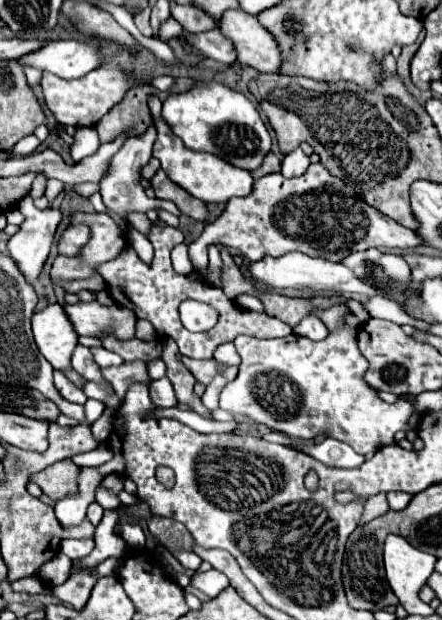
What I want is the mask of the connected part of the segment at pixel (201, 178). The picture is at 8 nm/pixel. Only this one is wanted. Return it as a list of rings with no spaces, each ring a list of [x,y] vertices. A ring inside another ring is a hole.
[[[149,96],[148,105],[153,119],[153,123],[158,130],[158,138],[154,142],[154,156],[160,160],[162,170],[168,174],[168,178],[172,182],[176,182],[178,186],[182,186],[184,190],[188,190],[194,198],[200,198],[202,202],[228,202],[232,196],[248,196],[252,192],[252,176],[250,172],[236,168],[228,162],[224,162],[222,158],[214,156],[214,154],[206,154],[206,152],[194,152],[188,150],[180,138],[176,138],[172,134],[172,130],[168,130],[168,126],[164,124],[161,116],[162,102],[157,96]]]

